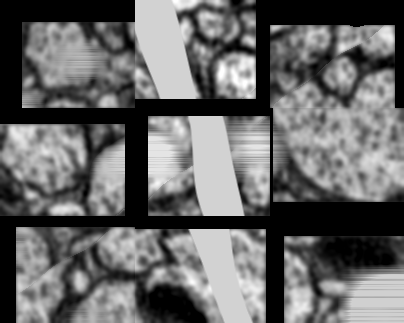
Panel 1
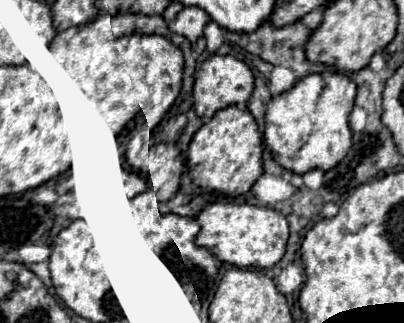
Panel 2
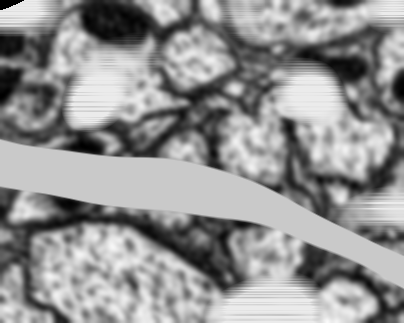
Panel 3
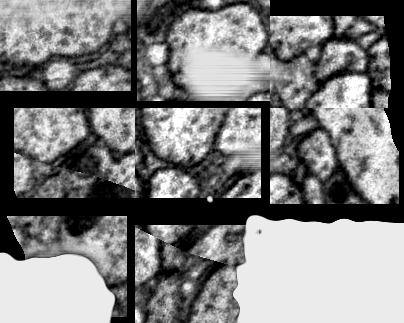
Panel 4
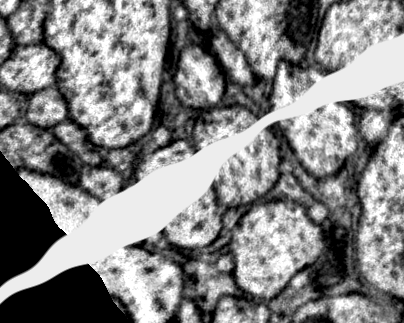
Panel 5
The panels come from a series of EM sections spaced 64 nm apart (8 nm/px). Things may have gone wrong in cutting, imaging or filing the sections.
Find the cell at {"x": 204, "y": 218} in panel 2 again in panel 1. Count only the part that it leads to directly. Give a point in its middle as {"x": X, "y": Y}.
{"x": 133, "y": 244}

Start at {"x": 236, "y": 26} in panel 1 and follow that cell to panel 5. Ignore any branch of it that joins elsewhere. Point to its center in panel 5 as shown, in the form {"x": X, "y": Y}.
{"x": 106, "y": 182}

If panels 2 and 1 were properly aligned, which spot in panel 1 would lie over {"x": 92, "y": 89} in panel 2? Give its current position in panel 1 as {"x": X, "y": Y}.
{"x": 315, "y": 113}

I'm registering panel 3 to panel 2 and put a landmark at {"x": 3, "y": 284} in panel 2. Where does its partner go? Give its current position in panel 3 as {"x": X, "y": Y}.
{"x": 30, "y": 103}

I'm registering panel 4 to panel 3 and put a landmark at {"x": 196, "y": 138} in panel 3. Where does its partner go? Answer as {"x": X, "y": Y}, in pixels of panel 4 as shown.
{"x": 159, "y": 179}

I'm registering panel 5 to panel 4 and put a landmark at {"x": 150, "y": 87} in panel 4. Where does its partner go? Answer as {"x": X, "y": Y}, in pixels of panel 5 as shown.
{"x": 303, "y": 175}

